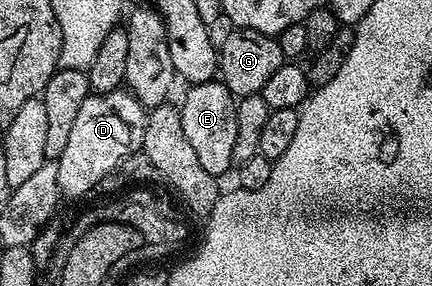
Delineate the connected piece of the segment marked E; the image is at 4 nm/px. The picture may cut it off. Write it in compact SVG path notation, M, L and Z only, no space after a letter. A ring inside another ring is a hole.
M219 80L197 82L189 85L187 89L184 102L179 103L182 132L186 132L186 140L190 140L202 168L206 168L206 172L211 174L223 176L234 166L234 136L238 136L237 99Z

